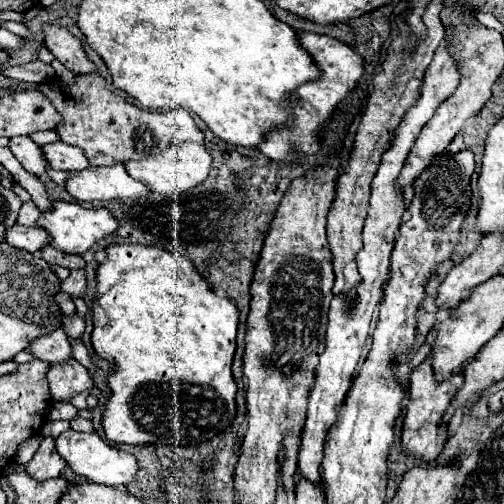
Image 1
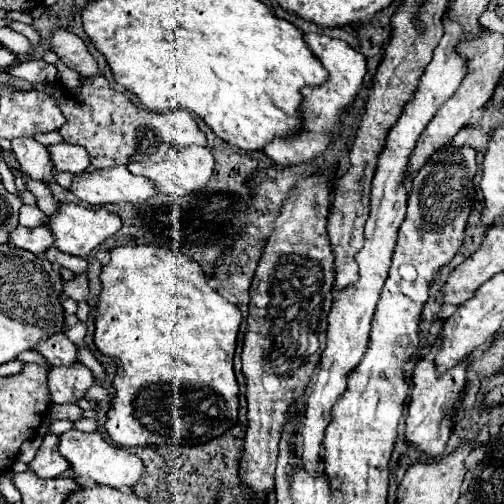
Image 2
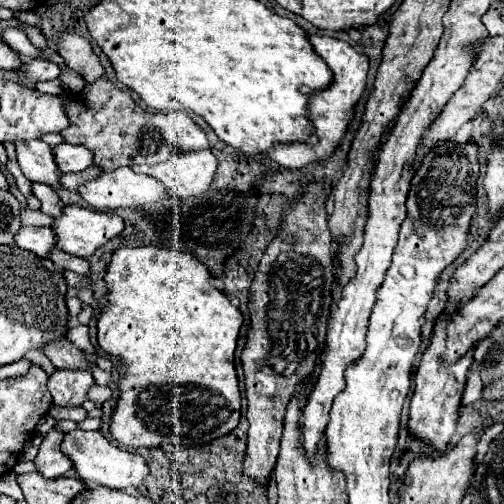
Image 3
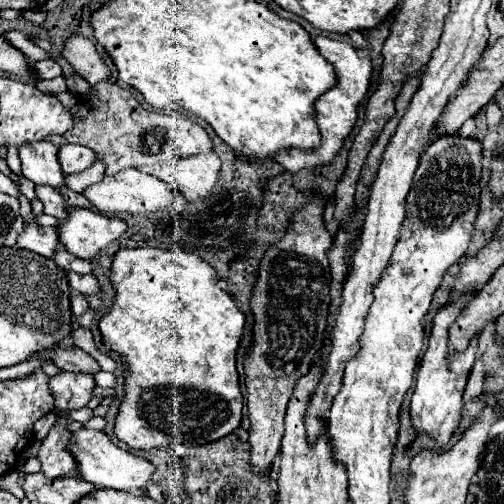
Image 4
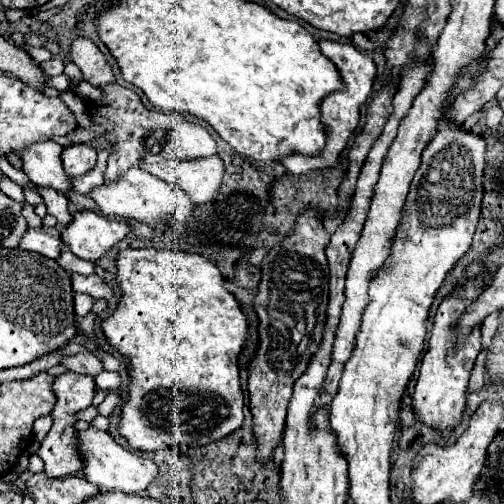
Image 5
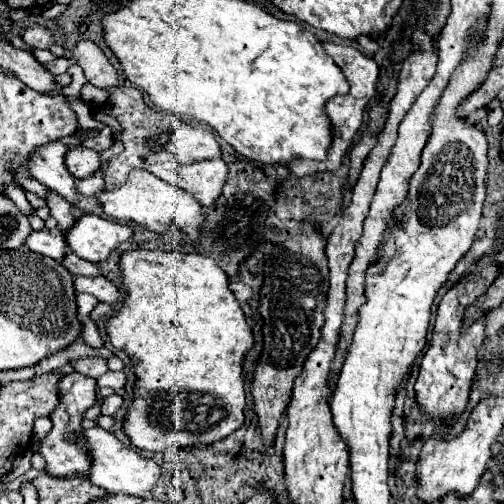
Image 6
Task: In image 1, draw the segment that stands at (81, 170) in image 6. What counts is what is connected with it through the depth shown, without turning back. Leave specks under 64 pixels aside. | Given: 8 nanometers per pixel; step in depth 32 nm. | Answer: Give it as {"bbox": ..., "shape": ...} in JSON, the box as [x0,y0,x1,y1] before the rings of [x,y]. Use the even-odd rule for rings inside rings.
{"bbox":[42,142,88,170],"shape":[[[64,142],[44,144],[42,154],[48,166],[52,166],[54,170],[80,170],[88,166],[88,158],[84,156],[84,152]]]}

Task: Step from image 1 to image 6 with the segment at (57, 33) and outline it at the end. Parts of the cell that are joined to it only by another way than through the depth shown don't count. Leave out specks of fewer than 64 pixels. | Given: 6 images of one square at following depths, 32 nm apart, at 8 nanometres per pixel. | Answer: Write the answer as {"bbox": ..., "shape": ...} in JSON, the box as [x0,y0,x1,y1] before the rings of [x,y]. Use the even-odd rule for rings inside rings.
{"bbox":[74,40,118,88],"shape":[[[80,40],[74,46],[74,56],[78,66],[82,66],[84,76],[90,84],[108,88],[108,86],[118,86],[118,76],[114,66],[108,62],[104,52],[92,42],[92,40]]]}

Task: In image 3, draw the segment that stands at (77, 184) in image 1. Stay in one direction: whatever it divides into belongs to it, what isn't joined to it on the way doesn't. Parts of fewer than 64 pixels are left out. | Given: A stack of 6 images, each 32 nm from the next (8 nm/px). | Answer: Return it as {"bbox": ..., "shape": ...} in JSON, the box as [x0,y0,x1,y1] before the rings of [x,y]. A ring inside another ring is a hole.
{"bbox":[76,166,168,210],"shape":[[[128,166],[116,168],[112,172],[100,172],[94,180],[80,184],[76,188],[76,192],[80,194],[80,198],[84,198],[90,206],[94,206],[98,210],[110,210],[110,208],[114,210],[120,206],[152,210],[154,206],[158,206],[158,202],[164,202],[164,198],[168,198],[168,194],[164,192],[164,188],[160,188],[160,184],[156,184],[156,180],[152,180],[150,176],[132,172]]]}

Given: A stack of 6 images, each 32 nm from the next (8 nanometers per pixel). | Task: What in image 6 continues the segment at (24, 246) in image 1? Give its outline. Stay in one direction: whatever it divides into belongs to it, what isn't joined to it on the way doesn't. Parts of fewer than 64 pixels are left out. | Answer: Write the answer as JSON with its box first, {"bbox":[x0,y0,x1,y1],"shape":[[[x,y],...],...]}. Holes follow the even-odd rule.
{"bbox":[24,228,66,262],"shape":[[[44,228],[44,230],[32,230],[28,234],[28,238],[24,240],[24,246],[30,248],[32,252],[38,252],[42,256],[50,256],[54,258],[56,262],[62,260],[64,256],[64,248],[66,248],[66,240],[64,240],[64,234],[60,228]]]}

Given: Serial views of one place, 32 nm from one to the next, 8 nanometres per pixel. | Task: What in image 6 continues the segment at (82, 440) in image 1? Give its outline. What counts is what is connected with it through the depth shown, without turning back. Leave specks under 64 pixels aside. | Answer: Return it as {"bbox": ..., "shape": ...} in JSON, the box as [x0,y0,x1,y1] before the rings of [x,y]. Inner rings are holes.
{"bbox":[84,426,160,498],"shape":[[[98,426],[88,428],[84,432],[88,442],[88,454],[90,454],[90,468],[88,468],[88,480],[96,486],[100,486],[106,492],[120,492],[120,494],[132,494],[140,498],[150,496],[150,488],[160,478],[160,466],[154,460],[138,456],[132,448],[126,448],[120,440],[116,440],[114,434],[108,430],[102,430]]]}

